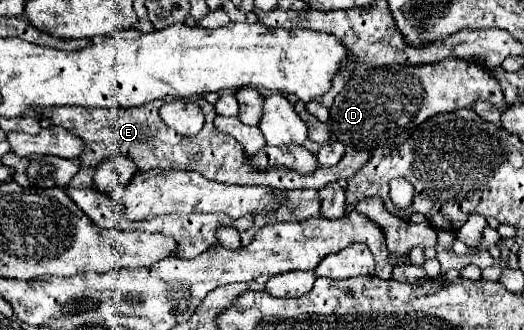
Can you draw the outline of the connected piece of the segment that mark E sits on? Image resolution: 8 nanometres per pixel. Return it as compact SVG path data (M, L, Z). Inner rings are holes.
M196 97L196 103L202 107L206 115L206 125L196 137L180 135L174 129L166 127L160 119L158 111L168 99L150 101L142 107L130 107L130 109L82 109L82 107L56 107L56 109L44 109L40 115L50 117L54 125L62 125L68 131L76 133L86 141L86 149L80 157L82 165L96 167L104 157L108 155L128 155L136 165L138 171L150 171L150 169L188 169L198 171L204 177L218 181L218 183L234 183L234 185L266 185L274 189L322 189L324 185L332 183L334 179L350 179L366 161L370 161L370 153L360 149L346 149L344 157L336 167L324 167L316 169L310 175L298 175L292 169L280 167L280 169L266 169L260 171L248 163L248 155L238 145L238 141L214 127L214 105L204 101L202 97Z

